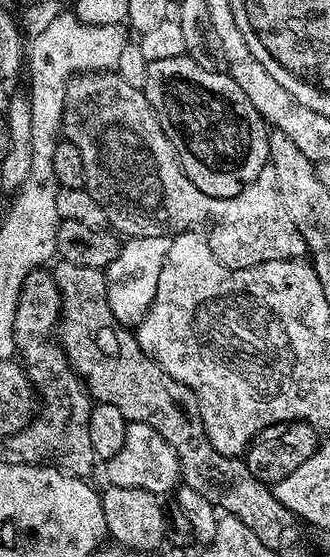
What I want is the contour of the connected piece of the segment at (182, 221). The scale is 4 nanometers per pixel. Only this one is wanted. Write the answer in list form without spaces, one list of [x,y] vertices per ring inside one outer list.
[[[89,73],[75,77],[67,85],[64,116],[62,117],[62,132],[65,141],[76,144],[76,148],[80,148],[80,157],[84,160],[84,176],[86,177],[84,189],[90,193],[92,200],[96,200],[96,204],[100,204],[100,208],[104,208],[107,223],[119,235],[131,238],[139,238],[140,236],[173,236],[175,234],[183,234],[185,230],[203,230],[210,243],[210,251],[230,270],[243,270],[249,266],[264,264],[268,260],[288,260],[289,258],[302,260],[307,257],[306,245],[300,236],[300,232],[296,232],[296,224],[292,224],[292,219],[288,217],[288,212],[284,212],[284,203],[280,201],[280,192],[276,188],[276,172],[272,172],[272,168],[269,165],[262,169],[260,176],[256,176],[256,180],[249,182],[240,193],[231,198],[217,198],[216,196],[208,196],[204,192],[200,192],[200,188],[196,188],[196,184],[192,184],[192,180],[188,180],[188,176],[184,172],[184,168],[180,164],[172,144],[168,140],[168,136],[164,136],[164,128],[160,128],[160,120],[156,120],[156,112],[152,112],[152,108],[148,104],[145,93],[142,90],[132,88],[132,84],[128,84],[124,79],[118,77],[117,73]]]

